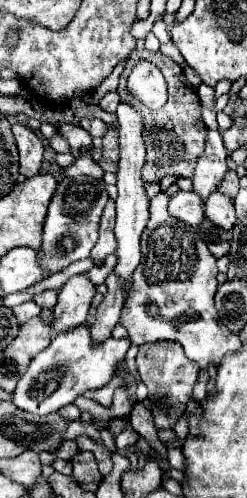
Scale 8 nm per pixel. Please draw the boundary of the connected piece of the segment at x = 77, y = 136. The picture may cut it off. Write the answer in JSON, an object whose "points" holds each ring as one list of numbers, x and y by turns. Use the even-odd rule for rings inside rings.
{"points":[[60,123,58,125,58,131,70,143,74,157,80,155,80,147,90,147,92,145,92,137,80,125,76,125,76,123]]}

